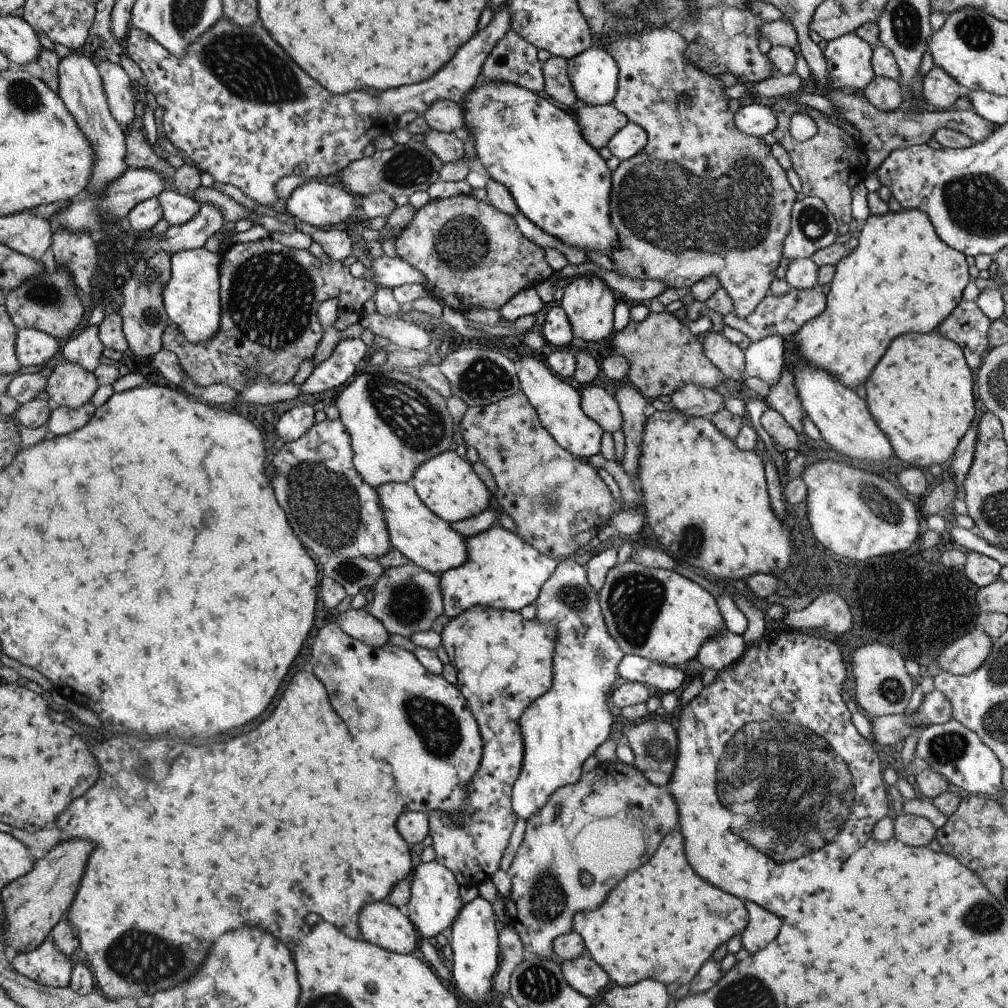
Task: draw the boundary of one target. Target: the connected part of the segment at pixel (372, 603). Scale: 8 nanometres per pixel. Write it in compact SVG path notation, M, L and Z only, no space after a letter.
M411 561L406 566L388 568L368 595L368 604L363 610L380 620L389 635L412 638L418 632L428 632L436 618L444 613L440 575Z

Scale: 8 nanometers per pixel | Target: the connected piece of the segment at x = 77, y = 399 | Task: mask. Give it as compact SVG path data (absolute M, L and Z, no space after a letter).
M57 358L52 363L52 374L47 376L46 392L51 403L66 408L82 408L88 404L100 386L93 372L81 365Z

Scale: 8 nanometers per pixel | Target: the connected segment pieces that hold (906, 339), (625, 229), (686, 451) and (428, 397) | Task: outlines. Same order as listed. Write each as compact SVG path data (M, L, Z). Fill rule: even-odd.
M937 329L930 333L904 334L890 344L864 384L867 392L865 402L878 428L888 438L894 455L902 463L918 469L929 468L932 464L940 466L954 456L976 416L972 373L958 344L941 336Z
M652 28L650 32L640 32L638 36L616 36L614 40L605 39L603 45L611 54L619 69L618 87L613 106L621 111L629 122L638 124L647 133L646 147L629 160L622 161L619 168L612 172L612 192L610 196L610 220L614 222L618 232L618 248L609 255L615 272L620 276L630 276L634 280L662 280L666 286L687 292L702 278L714 276L726 290L732 300L733 314L745 319L758 307L758 304L770 293L770 285L775 279L775 270L783 258L782 246L788 236L792 210L794 208L797 193L788 182L787 172L778 164L772 155L771 146L768 146L762 137L746 136L734 126L734 115L728 108L728 96L724 94L724 85L719 78L710 76L695 65L686 64L686 42L678 32L668 28ZM686 96L686 102L680 104L680 98Z
M675 408L668 411L656 411L650 416L643 429L642 454L638 460L638 491L640 492L641 501L646 504L647 524L652 528L652 534L656 540L666 546L668 554L676 558L682 564L688 564L690 567L700 568L718 579L739 580L744 577L750 578L757 573L771 573L783 580L783 571L791 565L791 559L795 556L793 550L792 538L790 532L784 526L785 520L780 521L779 517L773 512L767 486L764 461L755 451L742 451L734 441L723 436L716 426L706 417L685 416Z
M381 368L370 374L358 372L338 396L336 406L340 411L339 420L349 429L350 436L353 437L353 460L357 472L361 474L366 484L374 489L390 482L410 483L418 466L449 451L453 434L457 429L448 412L446 399L422 380L396 369Z

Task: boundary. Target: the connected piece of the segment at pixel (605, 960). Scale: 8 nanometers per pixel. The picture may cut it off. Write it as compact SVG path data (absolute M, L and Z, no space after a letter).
M679 830L670 832L644 866L616 884L600 908L576 912L574 931L582 936L587 954L606 971L614 984L625 987L652 979L665 985L674 982L686 985L697 976L719 945L727 944L730 938L746 930L749 917L745 902L702 880L690 867L685 852L684 836Z

